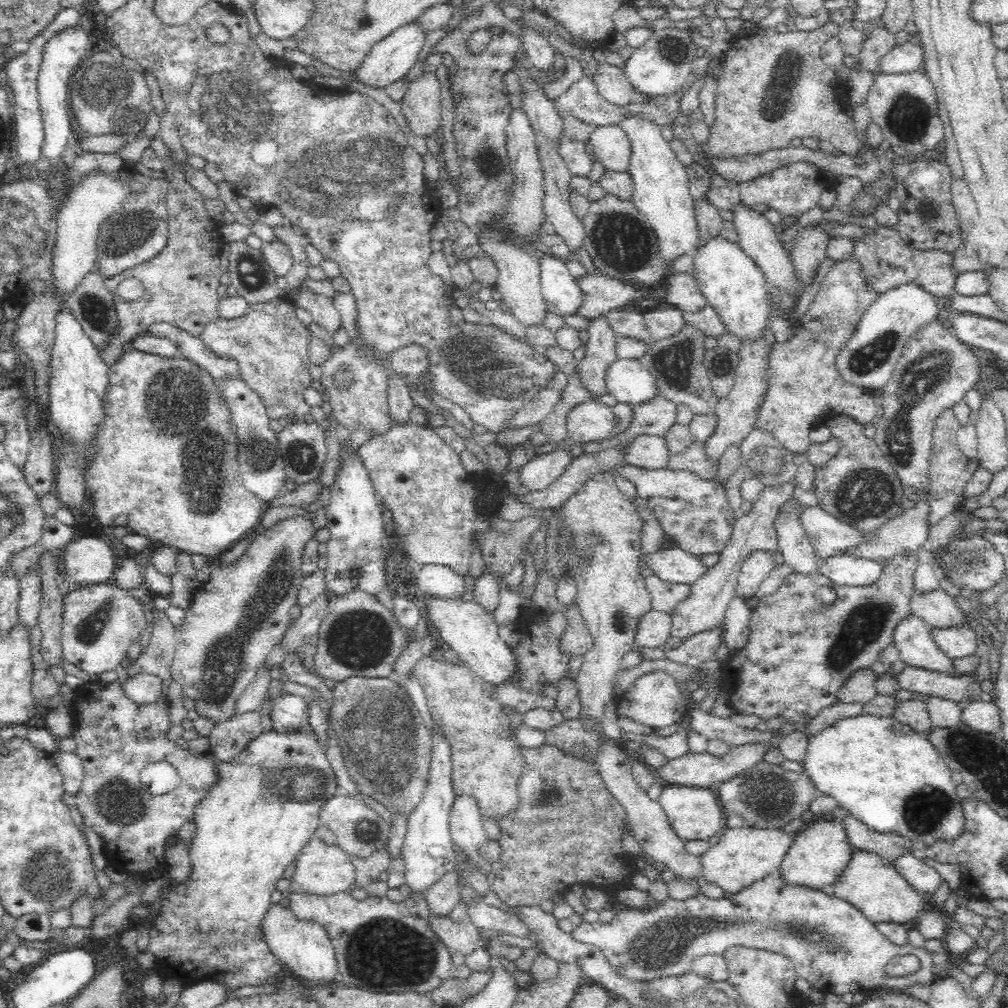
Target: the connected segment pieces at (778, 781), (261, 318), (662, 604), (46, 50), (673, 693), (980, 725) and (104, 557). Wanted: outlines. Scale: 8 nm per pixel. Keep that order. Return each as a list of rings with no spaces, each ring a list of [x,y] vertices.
[[[766,760],[734,778],[722,781],[715,790],[724,812],[740,814],[747,826],[770,829],[781,829],[796,820],[818,796],[808,775],[783,769],[781,765]]]
[[[276,297],[272,302],[258,302],[249,304],[244,316],[234,320],[220,318],[204,328],[199,339],[204,346],[222,359],[234,361],[238,366],[239,376],[248,383],[248,386],[260,395],[261,401],[266,407],[272,420],[284,419],[286,416],[296,416],[302,419],[310,413],[311,406],[303,397],[302,390],[312,384],[310,377],[309,354],[307,351],[310,331],[296,317],[296,304],[288,297]]]
[[[656,574],[648,576],[645,584],[652,598],[653,610],[664,613],[672,613],[691,594],[690,585],[667,582]]]
[[[81,25],[60,30],[60,32],[51,36],[42,47],[37,74],[37,97],[43,118],[44,140],[41,156],[49,161],[54,162],[64,158],[63,153],[68,138],[75,135],[75,127],[70,114],[68,84],[78,66],[78,62],[80,62],[80,58],[86,54],[86,48],[88,48],[88,32]]]
[[[660,671],[640,676],[631,686],[630,691],[617,697],[616,705],[618,717],[630,718],[654,729],[680,723],[684,715],[688,715],[687,702],[682,697],[676,681],[670,675]]]
[[[970,701],[970,704],[961,710],[961,721],[983,733],[996,733],[1001,728],[1001,718],[998,706],[993,701]]]
[[[82,536],[63,549],[64,575],[69,582],[85,586],[112,582],[116,567],[112,548],[104,541]]]

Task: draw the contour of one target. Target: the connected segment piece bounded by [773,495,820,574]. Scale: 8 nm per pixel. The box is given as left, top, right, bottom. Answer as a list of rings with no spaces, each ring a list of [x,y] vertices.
[[[792,495],[779,506],[773,525],[778,552],[783,555],[786,565],[792,567],[794,573],[810,574],[816,572],[820,564],[816,562],[811,542],[802,525],[802,510],[802,502]]]

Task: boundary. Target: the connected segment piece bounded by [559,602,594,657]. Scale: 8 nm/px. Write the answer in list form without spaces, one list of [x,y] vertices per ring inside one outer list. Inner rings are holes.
[[[576,602],[564,613],[567,619],[567,628],[566,632],[560,636],[560,652],[570,657],[584,656],[593,646],[594,639],[585,626],[586,623],[584,623],[578,607],[576,607]]]

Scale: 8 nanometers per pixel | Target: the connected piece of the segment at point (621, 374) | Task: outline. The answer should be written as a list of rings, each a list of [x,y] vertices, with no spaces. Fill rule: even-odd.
[[[619,358],[616,360],[616,363],[606,373],[606,386],[610,396],[613,396],[618,402],[630,404],[632,407],[636,404],[654,402],[658,396],[661,396],[656,377],[638,359],[623,360]]]

